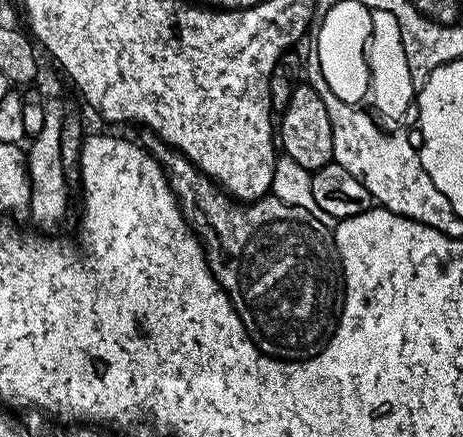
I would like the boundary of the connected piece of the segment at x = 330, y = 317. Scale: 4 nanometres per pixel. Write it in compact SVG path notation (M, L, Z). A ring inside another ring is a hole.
M168 150L168 153L162 156L162 163L164 174L168 177L168 185L176 193L176 198L180 202L180 211L184 213L185 220L199 236L200 243L204 245L204 257L208 260L210 270L220 287L227 292L238 318L242 318L242 322L246 326L248 336L256 343L256 349L279 360L309 360L311 356L319 354L324 349L325 344L328 343L333 332L336 331L336 325L340 322L342 272L338 267L333 233L322 222L318 222L318 218L314 218L314 214L306 214L306 210L298 210L298 206L286 206L286 202L282 202L278 197L271 194L261 196L258 200L249 200L247 203L233 202L228 193L218 187L216 181L211 180L209 176L205 176L181 152Z

